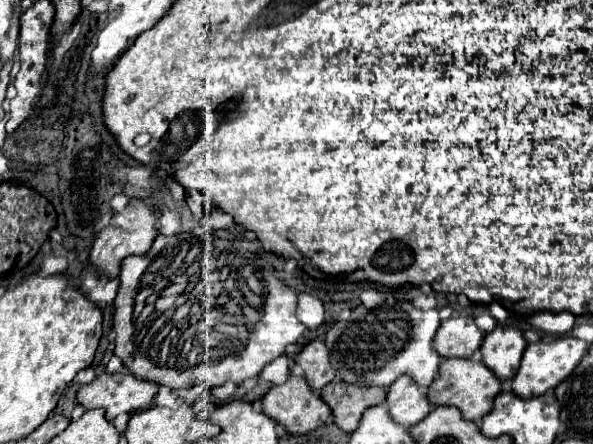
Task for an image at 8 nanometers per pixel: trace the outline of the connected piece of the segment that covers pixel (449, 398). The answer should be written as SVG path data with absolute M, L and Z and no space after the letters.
M444 358L440 364L440 376L430 384L426 396L428 396L428 400L432 400L434 406L456 406L464 414L464 420L478 422L492 410L494 398L500 390L502 390L502 382L482 364L480 358Z

